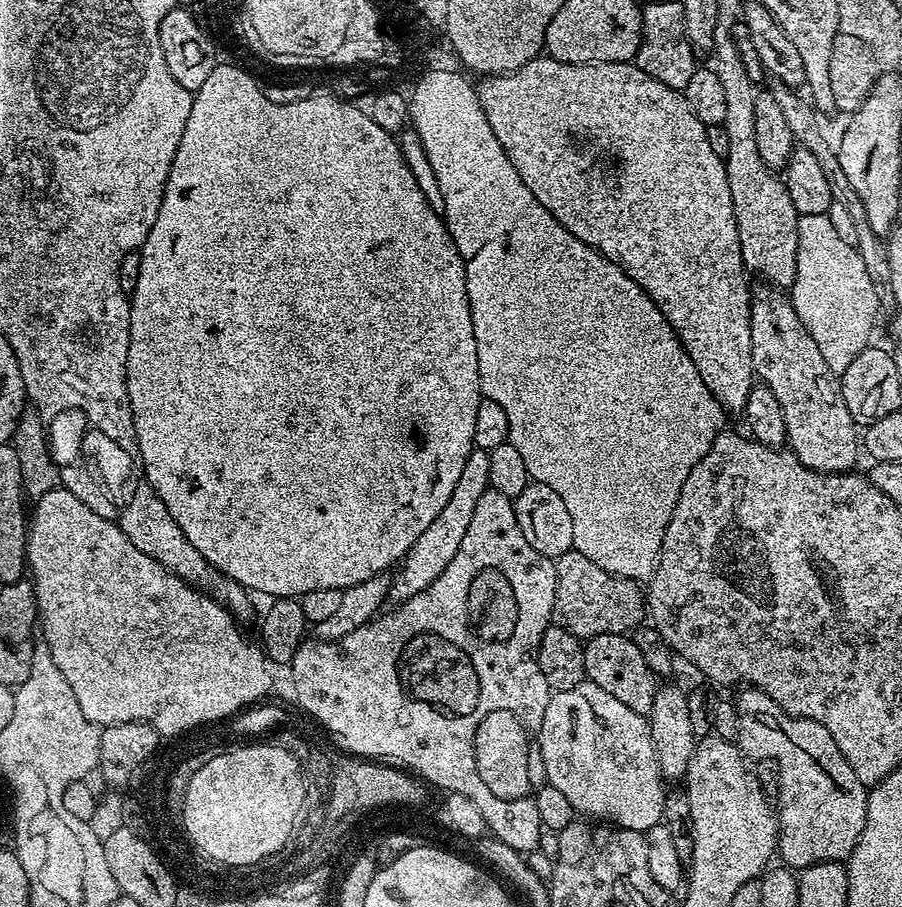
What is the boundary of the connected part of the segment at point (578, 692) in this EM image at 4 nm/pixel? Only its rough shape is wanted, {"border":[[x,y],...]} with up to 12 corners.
{"border":[[585,682],[552,692],[538,747],[577,813],[664,820],[651,723]]}

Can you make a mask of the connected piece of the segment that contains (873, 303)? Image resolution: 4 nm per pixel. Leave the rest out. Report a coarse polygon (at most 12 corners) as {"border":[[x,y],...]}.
{"border":[[822,214],[798,222],[790,299],[844,372],[879,302],[855,247]]}

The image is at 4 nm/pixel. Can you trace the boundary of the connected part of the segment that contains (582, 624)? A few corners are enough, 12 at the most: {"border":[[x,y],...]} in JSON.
{"border":[[555,557],[552,618],[584,642],[640,627],[637,581]]}

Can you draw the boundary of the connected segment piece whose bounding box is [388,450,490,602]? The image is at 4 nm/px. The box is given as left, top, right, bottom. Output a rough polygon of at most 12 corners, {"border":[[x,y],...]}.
{"border":[[473,450],[458,483],[395,569],[388,600],[422,594],[450,566],[490,482]]}

